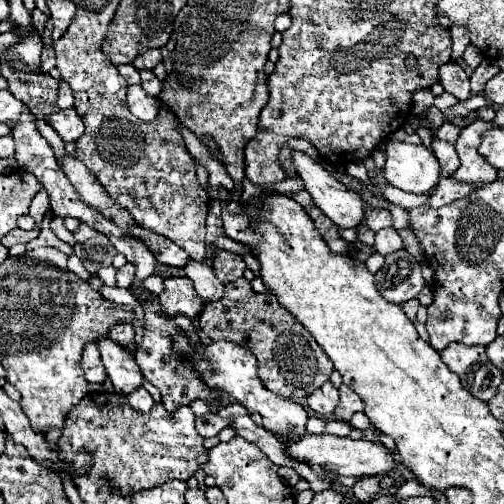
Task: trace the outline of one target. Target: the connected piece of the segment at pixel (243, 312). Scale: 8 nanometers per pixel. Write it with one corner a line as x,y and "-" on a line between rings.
244,277
227,284
225,296
219,302
205,304
203,312
199,314
199,330
213,342
227,340
227,342
241,344
243,348
253,352
253,356
257,358
257,364
259,364
259,380
263,380
267,390
271,390
277,396
283,396
287,400
295,400
295,402
303,400
305,396
315,392
321,384
325,384
333,372
333,364
327,358
327,354
319,348
319,344
313,340
313,336
295,320
295,316
291,316
291,312
287,312
277,302
277,296
271,292
263,292
263,294
255,292
249,280

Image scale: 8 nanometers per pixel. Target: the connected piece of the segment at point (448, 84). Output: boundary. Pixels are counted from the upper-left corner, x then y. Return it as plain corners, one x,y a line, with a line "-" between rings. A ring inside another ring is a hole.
449,62
449,64
443,64
439,68
439,82
441,86
445,88
445,92
453,94
457,100
467,100
471,96
471,90
469,90
469,78
465,76
463,68

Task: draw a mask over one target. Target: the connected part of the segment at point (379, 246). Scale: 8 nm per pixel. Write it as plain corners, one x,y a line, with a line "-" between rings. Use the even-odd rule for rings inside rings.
383,228
381,232
375,234
375,244
373,246
375,246
375,250
379,254
387,256
387,254
391,254
395,250
401,250
403,242
401,242
401,238
399,238
395,228

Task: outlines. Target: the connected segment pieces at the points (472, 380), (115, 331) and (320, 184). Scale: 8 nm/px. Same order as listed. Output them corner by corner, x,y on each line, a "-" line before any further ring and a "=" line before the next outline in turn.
453,342
439,354
449,370
459,376
463,388
475,398
487,402
495,396
503,378
499,368
495,368
487,358
483,346
463,346
=
129,324
125,326
113,326
109,332
109,338
115,340
115,344
121,344
121,348
125,348
127,352
135,352
137,350
137,340
135,340
135,332
=
295,152
293,162
315,206
321,208
331,222
339,228
357,228
361,224
365,216
365,202
357,192
337,182
321,164
313,162
303,152

